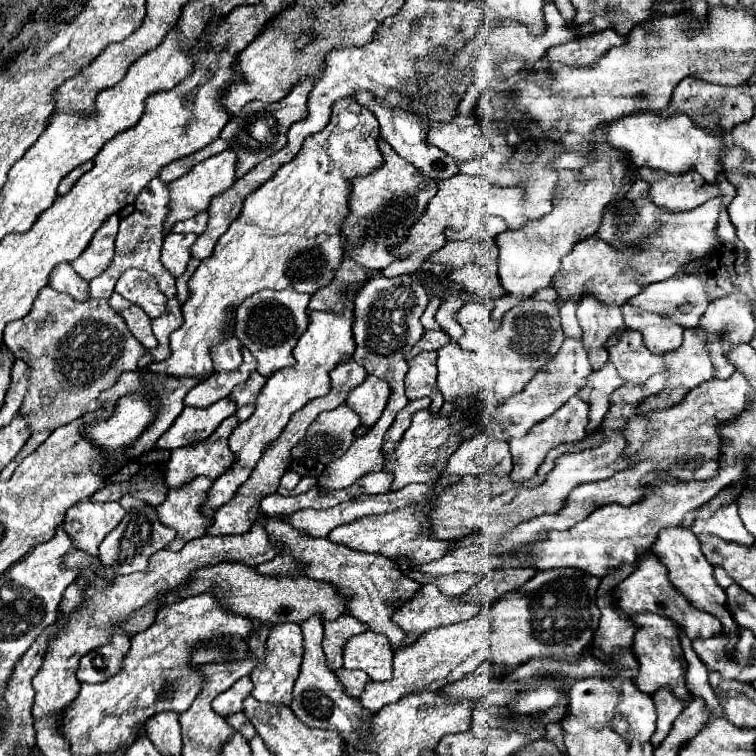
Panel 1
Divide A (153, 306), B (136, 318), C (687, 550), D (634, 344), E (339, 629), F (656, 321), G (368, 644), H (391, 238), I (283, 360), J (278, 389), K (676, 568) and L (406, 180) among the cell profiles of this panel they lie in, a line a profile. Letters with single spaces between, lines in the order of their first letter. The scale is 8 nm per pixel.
A
B
C K
D
E
F
G
H L
I
J

